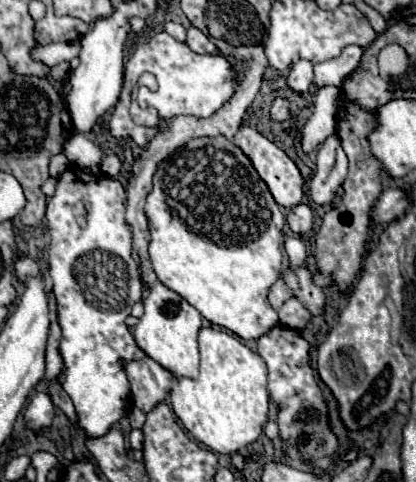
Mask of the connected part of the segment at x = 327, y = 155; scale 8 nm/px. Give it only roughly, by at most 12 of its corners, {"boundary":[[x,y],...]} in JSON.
{"boundary":[[336,133],[320,145],[310,199],[328,205],[348,173]]}

